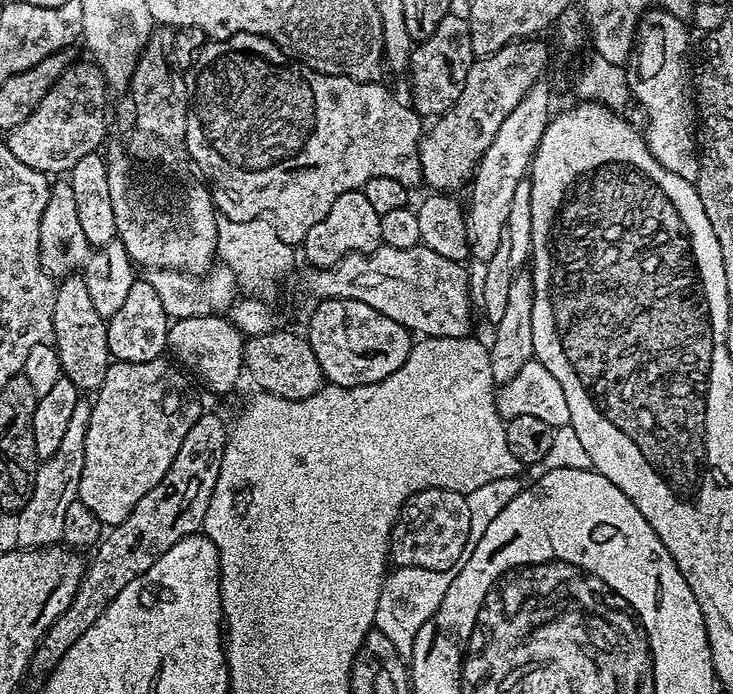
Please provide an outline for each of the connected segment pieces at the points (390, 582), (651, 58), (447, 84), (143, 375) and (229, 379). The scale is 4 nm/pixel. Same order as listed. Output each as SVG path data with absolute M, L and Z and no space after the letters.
M519 477L500 478L497 481L486 482L485 485L478 486L478 489L466 494L470 515L470 533L466 538L466 546L463 547L463 552L454 566L448 567L446 571L426 570L425 567L397 567L392 570L394 572L387 573L379 594L374 626L377 631L386 634L386 638L390 639L396 648L407 649L411 645L415 632L436 615L446 590L461 572L461 567L470 562L470 557L474 554L474 549L478 546L479 539L485 534L487 527L490 526L490 522L494 522L494 518L522 490L520 482Z
M655 6L648 9L640 18L636 30L634 45L634 64L636 72L627 73L631 99L640 103L648 125L642 128L642 135L648 144L650 154L666 170L678 174L678 178L695 181L700 173L700 158L698 155L698 112L694 107L693 97L690 95L690 76L688 80L688 28L685 21L672 12L666 12Z
M449 12L438 24L430 38L421 41L410 55L409 69L412 72L412 106L421 117L436 118L452 108L465 88L466 75L475 63L476 55L470 41L467 17Z
M165 360L112 362L106 370L106 378L95 389L90 426L86 426L82 478L76 494L98 517L101 525L120 524L131 514L138 501L162 482L166 470L170 470L170 462L174 462L174 454L178 454L178 446L182 446L186 434L190 434L190 426L194 426L202 414L200 400L188 385L189 377L175 363L167 364Z
M220 314L195 316L194 318L171 321L168 329L167 351L169 353L173 352L177 356L175 359L193 377L196 375L202 383L209 384L216 392L224 392L227 388L235 386L240 372L242 376L244 341L245 337L235 327L231 319L225 318Z

